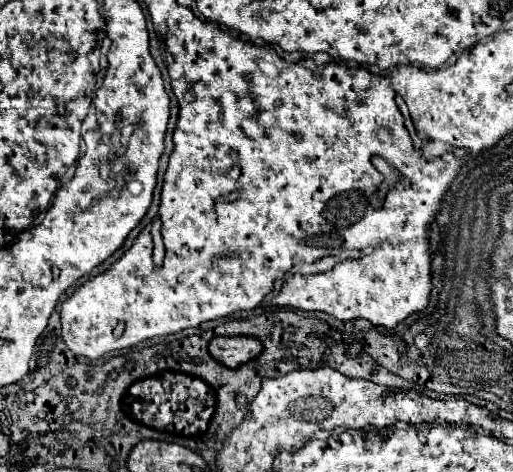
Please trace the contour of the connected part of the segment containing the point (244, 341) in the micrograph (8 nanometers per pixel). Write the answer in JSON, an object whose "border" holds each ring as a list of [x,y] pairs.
{"border":[[[220,336],[212,338],[208,344],[210,356],[228,366],[238,368],[262,352],[262,344],[250,336]]]}

